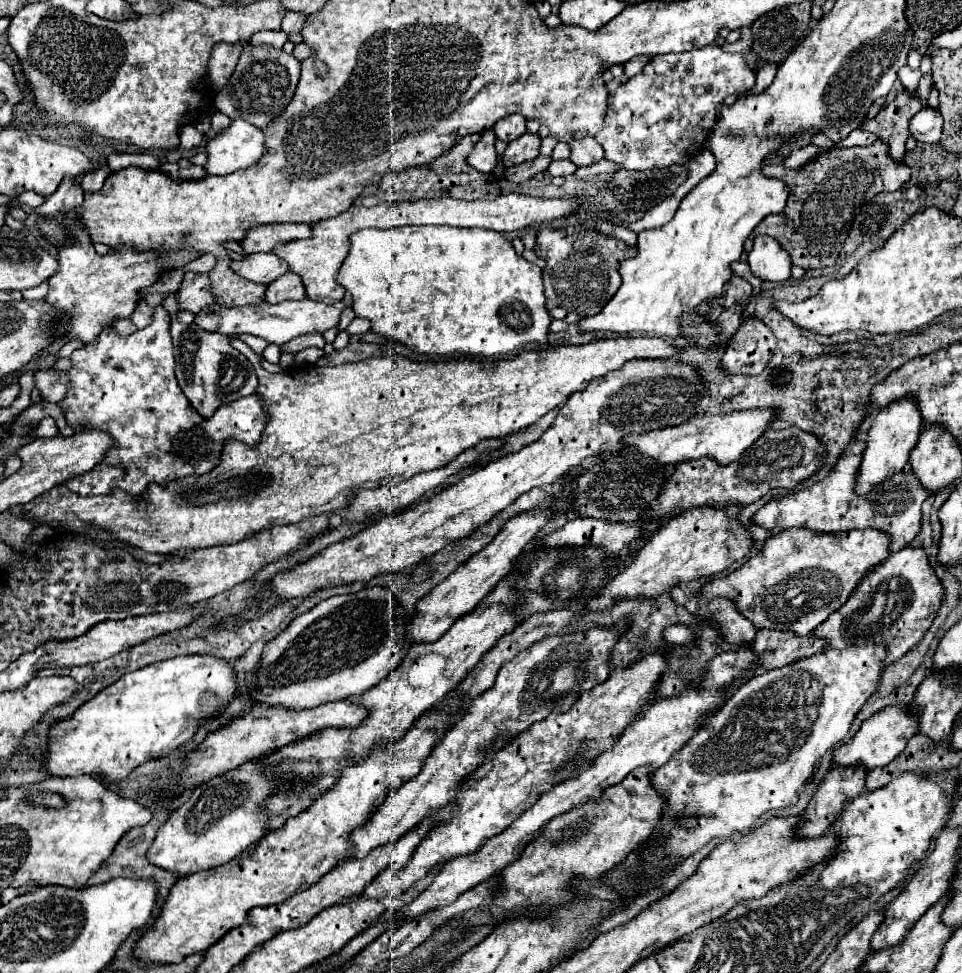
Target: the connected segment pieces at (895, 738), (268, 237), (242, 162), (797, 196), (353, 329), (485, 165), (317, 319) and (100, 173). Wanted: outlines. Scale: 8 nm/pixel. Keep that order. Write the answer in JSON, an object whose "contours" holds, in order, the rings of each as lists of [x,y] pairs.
{"contours":[[[[886,706],[880,712],[876,712],[874,716],[870,716],[860,726],[860,730],[856,732],[856,736],[850,742],[846,742],[834,750],[832,762],[838,766],[866,766],[868,770],[870,768],[882,768],[888,762],[892,762],[906,748],[906,742],[916,732],[918,732],[918,724],[916,724],[916,718],[910,714],[908,708]]],[[[266,224],[250,228],[242,240],[242,248],[246,254],[272,252],[276,244],[286,244],[300,238],[312,238],[310,224]]],[[[232,120],[230,126],[206,146],[208,162],[206,172],[212,176],[232,174],[240,168],[250,168],[260,162],[266,154],[266,132],[264,128],[252,126],[244,120]]],[[[878,140],[866,148],[832,148],[818,154],[804,166],[790,170],[782,164],[766,164],[766,178],[778,178],[788,188],[788,202],[780,214],[768,216],[754,234],[768,234],[790,254],[792,264],[804,270],[830,268],[836,264],[854,216],[878,192],[894,192],[910,178],[910,168],[888,156],[888,146]]],[[[354,318],[352,324],[346,328],[346,332],[348,332],[350,336],[354,336],[354,334],[364,334],[364,332],[368,332],[368,328],[370,328],[370,322],[368,322],[368,320],[364,320],[364,318]]],[[[484,130],[482,132],[482,140],[472,148],[470,156],[468,156],[468,164],[472,168],[476,168],[478,172],[484,172],[484,174],[490,174],[494,170],[494,166],[498,164],[498,158],[496,158],[496,152],[494,152],[494,130]]],[[[304,298],[298,302],[280,302],[280,304],[262,302],[258,306],[232,306],[232,308],[210,304],[210,306],[204,306],[204,310],[200,310],[200,314],[196,314],[196,324],[204,330],[230,334],[230,336],[254,334],[254,336],[264,338],[270,344],[282,346],[298,336],[322,334],[322,332],[338,326],[344,308],[346,308],[344,300],[340,300],[336,304],[324,304],[324,302],[314,302],[310,298]]],[[[102,166],[98,170],[92,170],[88,174],[84,174],[80,186],[84,192],[100,192],[102,190],[102,184],[106,180],[106,176],[110,174],[110,168],[108,166]]]]}

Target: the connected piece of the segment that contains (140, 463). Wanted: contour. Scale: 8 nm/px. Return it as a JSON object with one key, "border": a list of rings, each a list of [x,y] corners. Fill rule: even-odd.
{"border":[[[156,306],[152,324],[142,330],[136,330],[130,336],[116,336],[110,326],[104,328],[96,342],[74,350],[70,362],[72,366],[70,370],[66,370],[70,384],[66,396],[58,402],[68,426],[74,432],[102,430],[114,440],[114,446],[106,452],[106,456],[102,458],[102,462],[96,464],[94,470],[88,470],[82,476],[72,476],[64,482],[64,486],[76,494],[112,494],[114,488],[120,488],[130,496],[144,496],[152,482],[158,486],[168,486],[168,482],[190,474],[202,476],[214,466],[218,466],[228,440],[240,440],[248,446],[256,446],[260,444],[264,426],[268,424],[268,410],[260,394],[250,394],[248,398],[228,402],[220,406],[220,410],[216,410],[212,418],[196,414],[196,410],[192,408],[188,398],[184,398],[184,392],[176,382],[176,358],[170,338],[170,314],[162,306]]]}

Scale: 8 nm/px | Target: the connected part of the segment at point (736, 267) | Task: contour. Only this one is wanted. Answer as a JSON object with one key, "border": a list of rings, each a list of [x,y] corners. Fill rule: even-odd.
{"border":[[[736,260],[734,264],[732,264],[732,272],[736,274],[736,276],[740,276],[740,278],[744,278],[744,280],[748,280],[750,284],[752,284],[752,298],[756,298],[756,294],[760,292],[760,284],[762,284],[762,280],[760,278],[756,278],[752,272],[750,272],[750,266],[746,264],[746,262],[742,262],[742,260]]]}

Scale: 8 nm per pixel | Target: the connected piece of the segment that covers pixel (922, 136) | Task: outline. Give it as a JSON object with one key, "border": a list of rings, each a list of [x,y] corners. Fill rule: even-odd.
{"border":[[[922,108],[912,120],[910,120],[910,136],[914,136],[918,142],[936,144],[942,134],[942,116],[938,110]]]}

